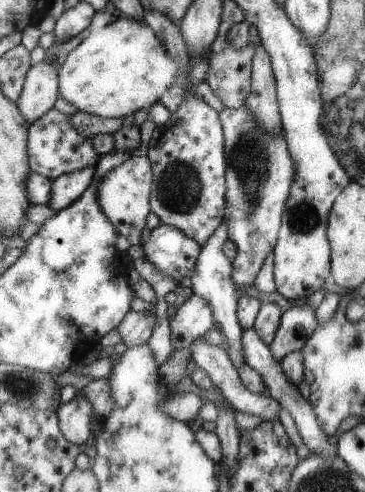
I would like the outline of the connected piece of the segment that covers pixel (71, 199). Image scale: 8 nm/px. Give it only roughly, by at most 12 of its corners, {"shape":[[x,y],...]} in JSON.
{"shape":[[94,167],[65,173],[52,183],[49,206],[59,212],[92,183]]}

